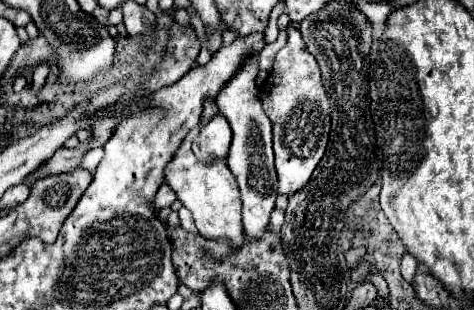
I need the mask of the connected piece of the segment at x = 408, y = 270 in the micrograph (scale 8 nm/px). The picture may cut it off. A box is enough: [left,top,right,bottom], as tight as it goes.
[400,253,417,283]

